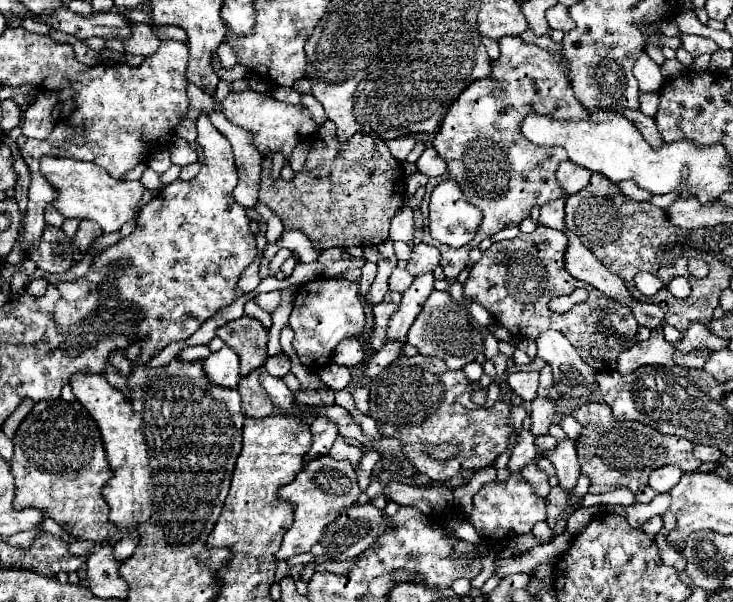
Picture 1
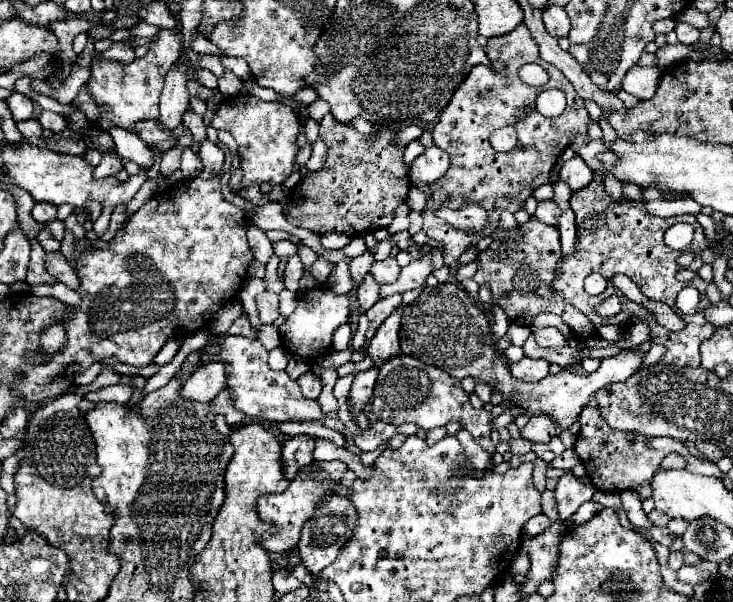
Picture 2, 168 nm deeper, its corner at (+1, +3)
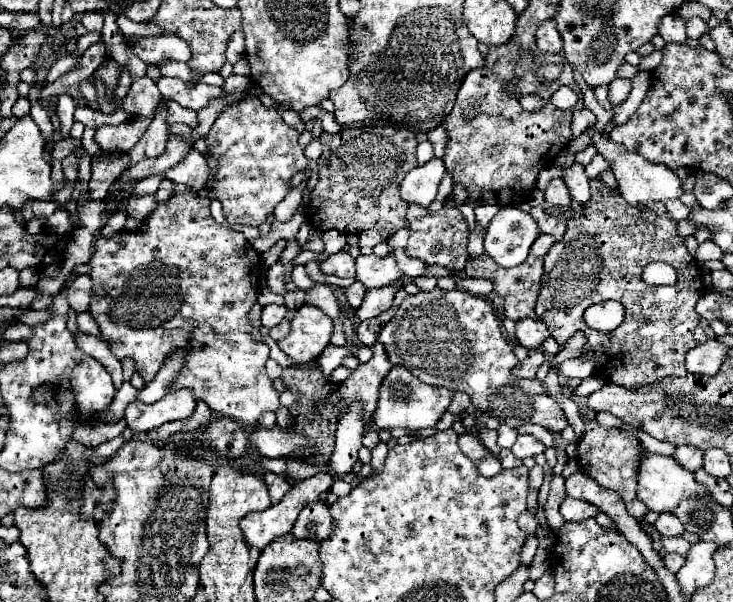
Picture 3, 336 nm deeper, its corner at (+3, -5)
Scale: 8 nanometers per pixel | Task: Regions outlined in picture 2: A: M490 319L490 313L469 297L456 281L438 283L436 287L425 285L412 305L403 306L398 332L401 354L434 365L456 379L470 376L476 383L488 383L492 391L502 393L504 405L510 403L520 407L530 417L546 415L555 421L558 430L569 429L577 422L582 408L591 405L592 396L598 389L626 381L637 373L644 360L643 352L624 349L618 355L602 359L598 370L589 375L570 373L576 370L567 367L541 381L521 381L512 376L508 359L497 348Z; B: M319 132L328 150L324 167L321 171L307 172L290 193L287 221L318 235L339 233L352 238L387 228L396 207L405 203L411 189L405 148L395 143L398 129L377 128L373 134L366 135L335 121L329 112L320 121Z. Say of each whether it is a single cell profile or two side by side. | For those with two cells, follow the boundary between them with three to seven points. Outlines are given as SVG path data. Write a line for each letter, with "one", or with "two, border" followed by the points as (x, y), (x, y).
A: one
B: one

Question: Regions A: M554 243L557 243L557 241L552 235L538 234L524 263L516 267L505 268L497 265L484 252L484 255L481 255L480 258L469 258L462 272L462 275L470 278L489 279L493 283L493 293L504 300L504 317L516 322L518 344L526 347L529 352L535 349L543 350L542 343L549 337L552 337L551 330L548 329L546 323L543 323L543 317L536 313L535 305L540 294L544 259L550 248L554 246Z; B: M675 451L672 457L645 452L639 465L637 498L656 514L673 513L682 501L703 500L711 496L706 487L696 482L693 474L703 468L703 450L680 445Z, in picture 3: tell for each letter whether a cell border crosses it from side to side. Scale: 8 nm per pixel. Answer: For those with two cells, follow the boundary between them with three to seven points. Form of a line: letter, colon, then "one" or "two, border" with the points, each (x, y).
A: two, border (542, 321), (525, 317), (516, 322)
B: two, border (673, 455), (674, 460), (682, 468), (692, 472)

